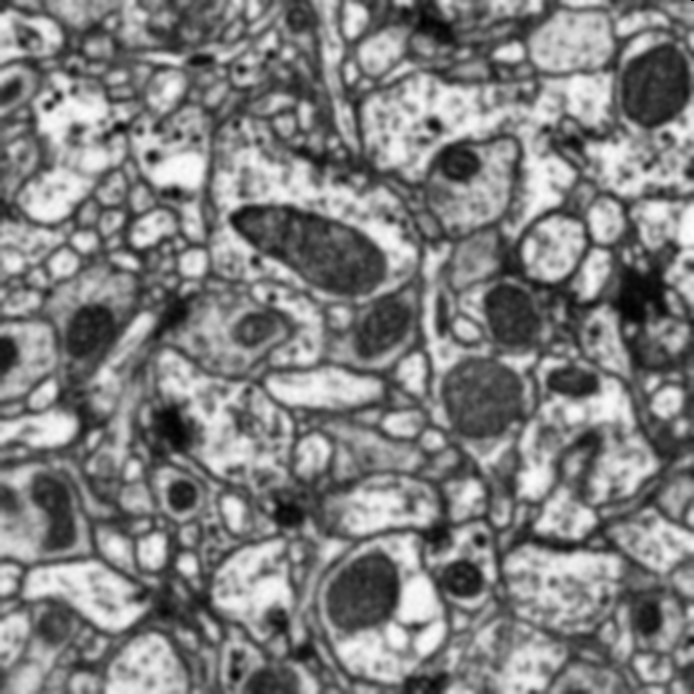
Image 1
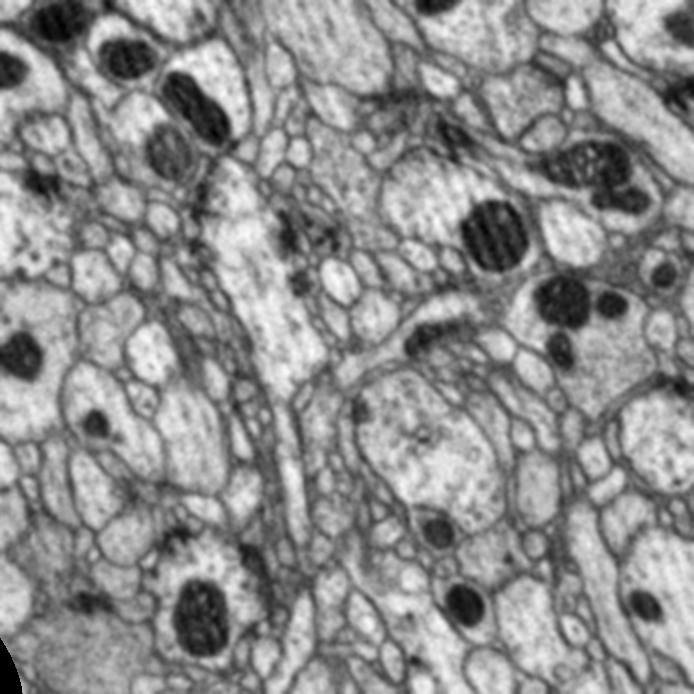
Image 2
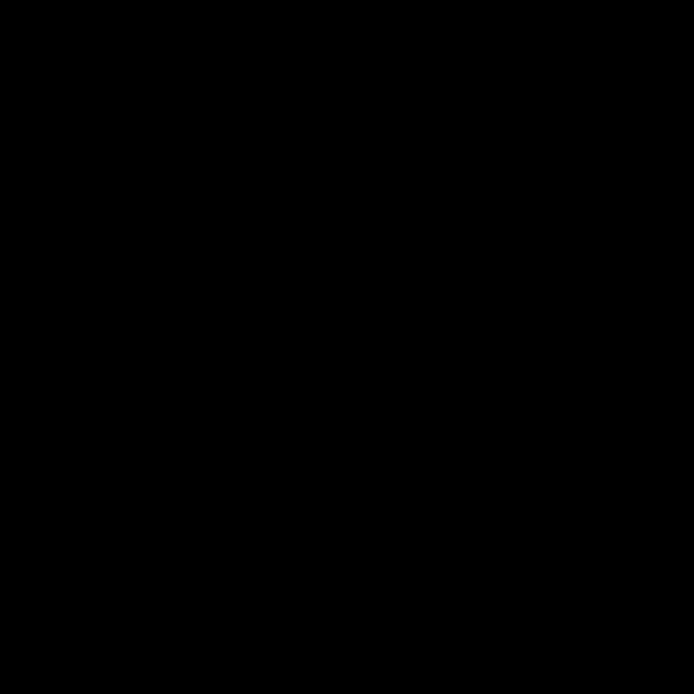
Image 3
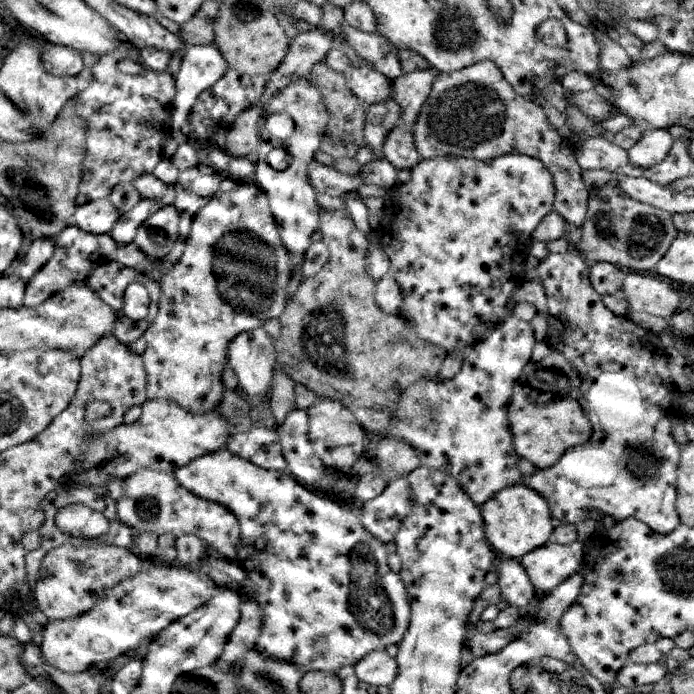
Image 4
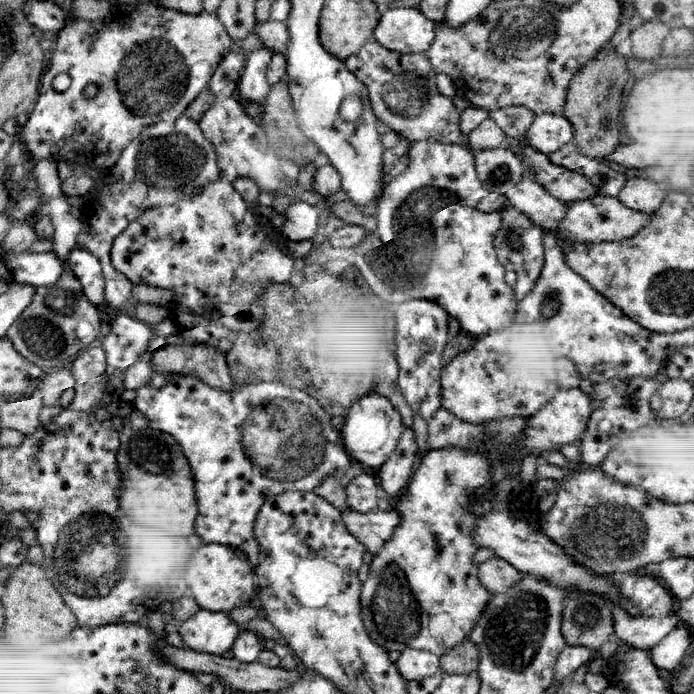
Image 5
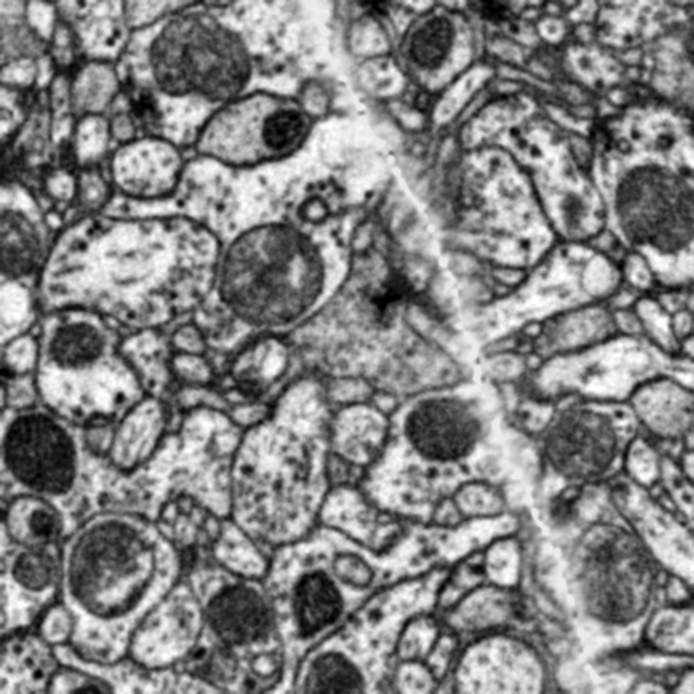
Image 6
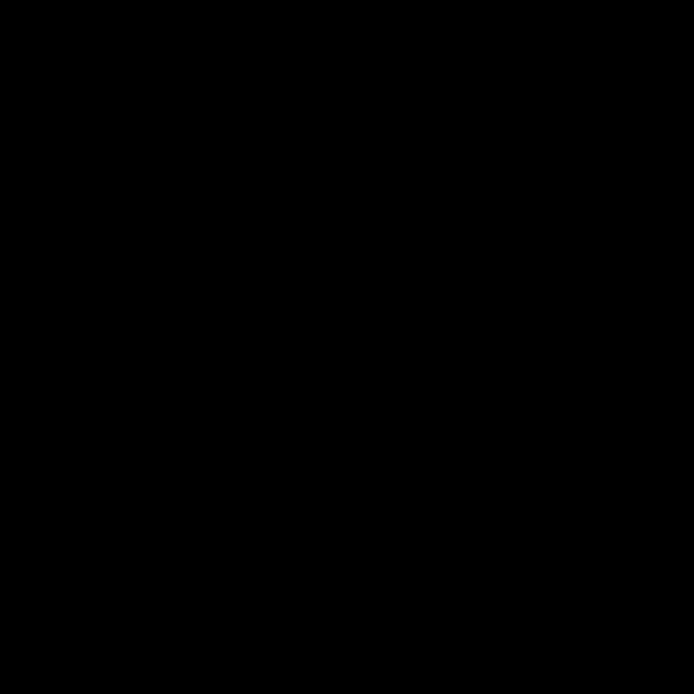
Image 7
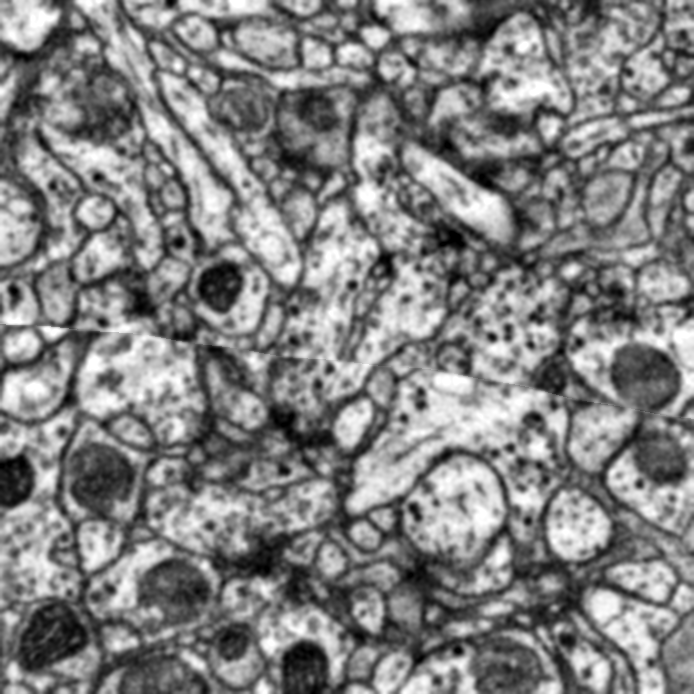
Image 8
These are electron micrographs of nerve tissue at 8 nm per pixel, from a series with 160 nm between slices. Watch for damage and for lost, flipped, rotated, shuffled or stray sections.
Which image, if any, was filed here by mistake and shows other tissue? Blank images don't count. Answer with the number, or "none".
2

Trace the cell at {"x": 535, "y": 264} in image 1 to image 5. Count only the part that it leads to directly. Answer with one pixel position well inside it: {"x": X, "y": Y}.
{"x": 218, "y": 579}

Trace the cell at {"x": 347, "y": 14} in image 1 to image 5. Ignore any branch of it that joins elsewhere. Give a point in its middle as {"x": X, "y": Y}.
{"x": 9, "y": 376}

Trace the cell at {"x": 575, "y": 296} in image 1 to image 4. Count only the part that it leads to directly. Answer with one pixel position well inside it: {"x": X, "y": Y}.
{"x": 515, "y": 586}

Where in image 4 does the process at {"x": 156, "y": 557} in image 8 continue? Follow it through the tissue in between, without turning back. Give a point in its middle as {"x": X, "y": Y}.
{"x": 151, "y": 601}

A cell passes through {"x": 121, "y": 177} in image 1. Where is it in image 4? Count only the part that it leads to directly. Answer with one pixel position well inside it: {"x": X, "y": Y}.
{"x": 412, "y": 90}

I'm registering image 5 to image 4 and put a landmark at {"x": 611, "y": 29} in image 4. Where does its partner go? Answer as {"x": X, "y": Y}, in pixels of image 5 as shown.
{"x": 7, "y": 132}

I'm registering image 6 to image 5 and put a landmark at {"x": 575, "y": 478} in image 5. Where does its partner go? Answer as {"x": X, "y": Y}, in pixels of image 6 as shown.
{"x": 165, "y": 550}

